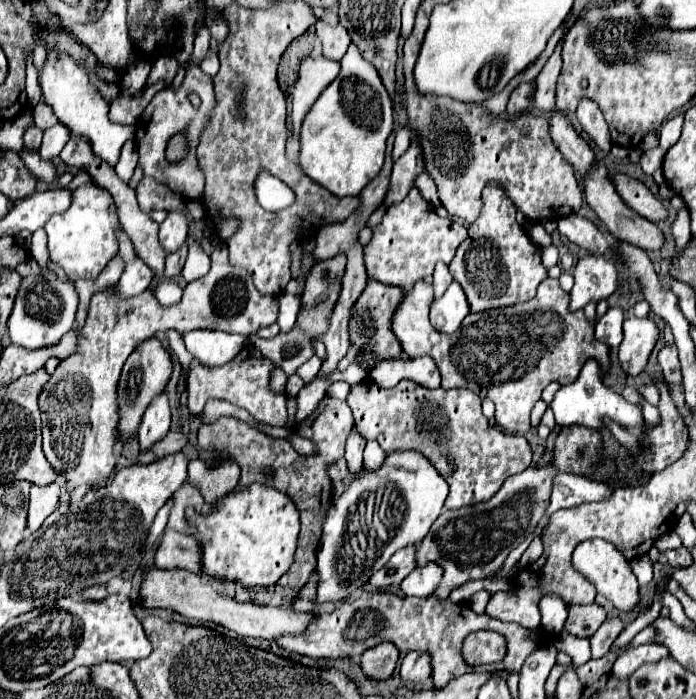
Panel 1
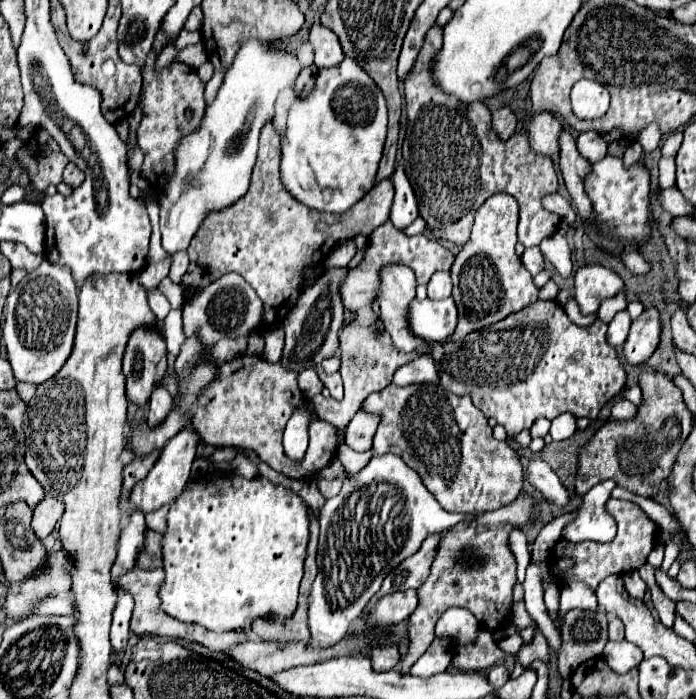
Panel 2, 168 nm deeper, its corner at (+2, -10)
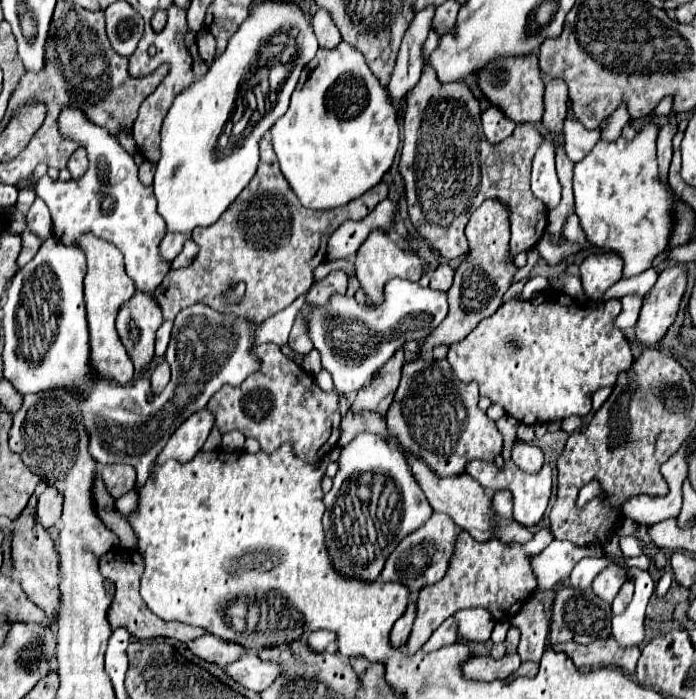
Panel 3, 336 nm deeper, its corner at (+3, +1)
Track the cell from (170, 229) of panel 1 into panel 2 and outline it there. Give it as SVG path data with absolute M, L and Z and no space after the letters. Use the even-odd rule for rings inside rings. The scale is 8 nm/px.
M249 38L239 48L215 100L205 106L201 124L177 142L175 172L157 196L161 208L161 238L167 254L187 250L205 216L229 208L245 196L257 160L261 128L273 122L279 92L293 88L301 70L303 66L293 52L265 46L255 38Z

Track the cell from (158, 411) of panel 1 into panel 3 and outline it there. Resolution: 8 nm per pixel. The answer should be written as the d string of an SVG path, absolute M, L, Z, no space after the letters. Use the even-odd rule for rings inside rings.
M160 363L154 371L152 371L152 377L150 377L150 383L152 383L152 393L160 393L170 381L170 367L168 363Z

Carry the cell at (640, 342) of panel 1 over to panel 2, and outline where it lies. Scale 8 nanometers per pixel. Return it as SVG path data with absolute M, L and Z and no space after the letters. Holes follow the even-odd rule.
M645 308L643 314L633 320L623 354L629 364L643 364L659 346L661 340L661 314L655 308Z

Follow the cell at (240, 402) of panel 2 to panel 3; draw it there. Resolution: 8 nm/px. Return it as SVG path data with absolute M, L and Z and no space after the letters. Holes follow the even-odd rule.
M274 343L260 345L254 353L260 359L260 369L248 375L238 387L224 385L224 389L210 399L208 411L214 413L216 427L222 433L238 429L246 437L254 437L264 453L274 453L282 443L290 443L300 461L310 465L322 461L338 445L340 437L338 393L322 391L318 383L314 383L314 377L294 365Z

